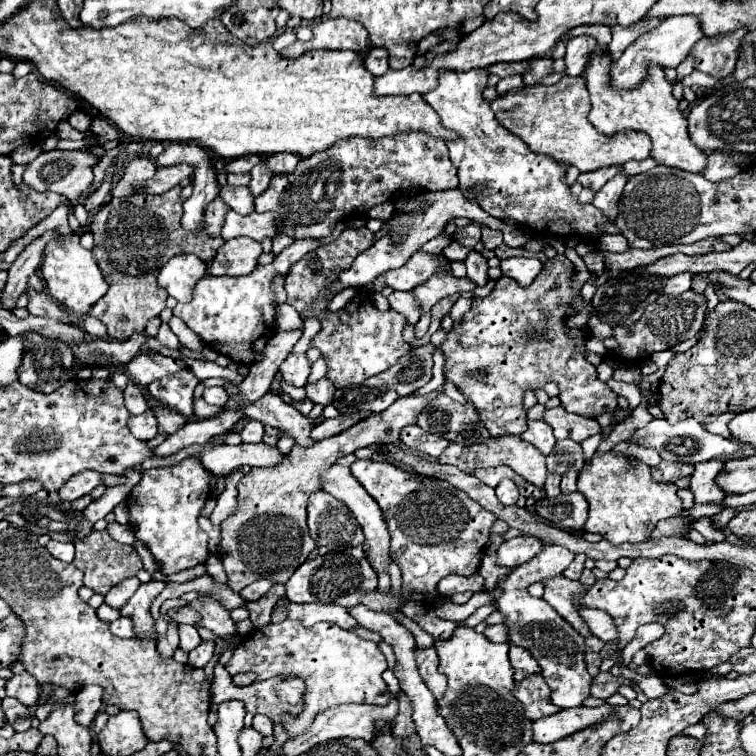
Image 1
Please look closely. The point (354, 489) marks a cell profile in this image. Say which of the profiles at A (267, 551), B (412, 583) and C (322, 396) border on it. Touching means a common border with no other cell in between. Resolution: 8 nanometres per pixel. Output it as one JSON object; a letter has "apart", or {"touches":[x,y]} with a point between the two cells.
{"A":{"touches":[323,471]},"B":{"touches":[377,504]},"C":"apart"}

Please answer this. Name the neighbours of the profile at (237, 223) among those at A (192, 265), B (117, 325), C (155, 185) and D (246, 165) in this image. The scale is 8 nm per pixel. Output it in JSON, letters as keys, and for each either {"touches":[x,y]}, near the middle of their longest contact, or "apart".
{"A":"apart","B":{"touches":[223,225]},"C":"apart","D":"apart"}

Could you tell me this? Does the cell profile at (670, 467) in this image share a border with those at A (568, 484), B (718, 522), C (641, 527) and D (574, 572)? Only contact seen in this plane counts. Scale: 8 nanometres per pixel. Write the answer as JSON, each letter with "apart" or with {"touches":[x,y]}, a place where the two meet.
{"A":"apart","B":"apart","C":{"touches":[658,480]},"D":"apart"}

